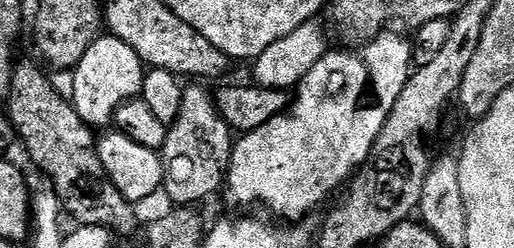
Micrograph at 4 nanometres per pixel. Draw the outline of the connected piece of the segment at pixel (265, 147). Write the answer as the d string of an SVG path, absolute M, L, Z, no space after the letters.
M381 33L359 49L329 50L295 88L290 109L266 121L253 131L243 132L232 148L232 164L226 176L226 192L240 207L261 203L284 221L304 221L315 207L320 207L340 186L343 188L364 166L390 117L402 89L414 67L414 47L400 35Z

